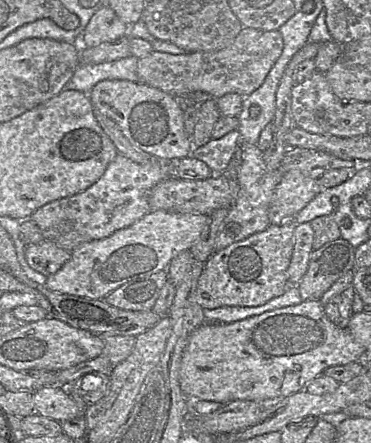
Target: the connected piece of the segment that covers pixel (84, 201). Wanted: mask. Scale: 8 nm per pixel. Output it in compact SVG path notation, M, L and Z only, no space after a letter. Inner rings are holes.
M118 153L93 185L80 193L43 205L28 219L41 229L45 240L72 251L82 243L108 237L150 212L149 192L169 177L164 161L139 164Z

